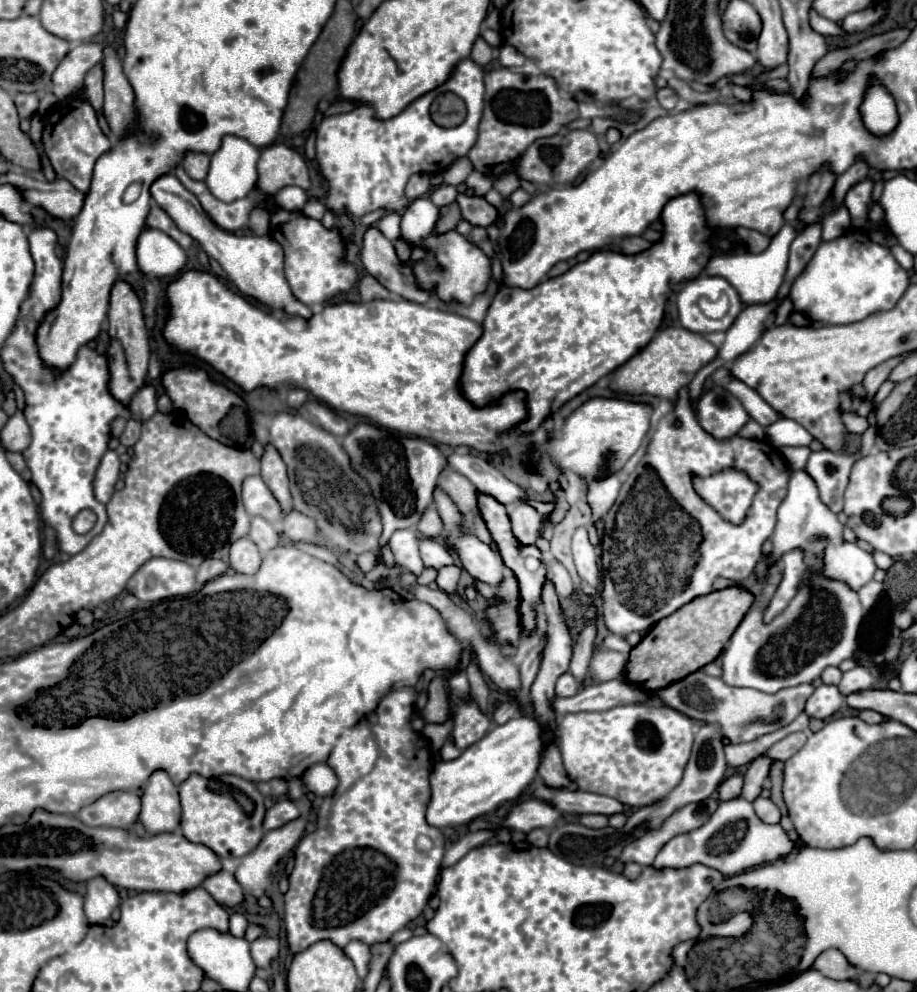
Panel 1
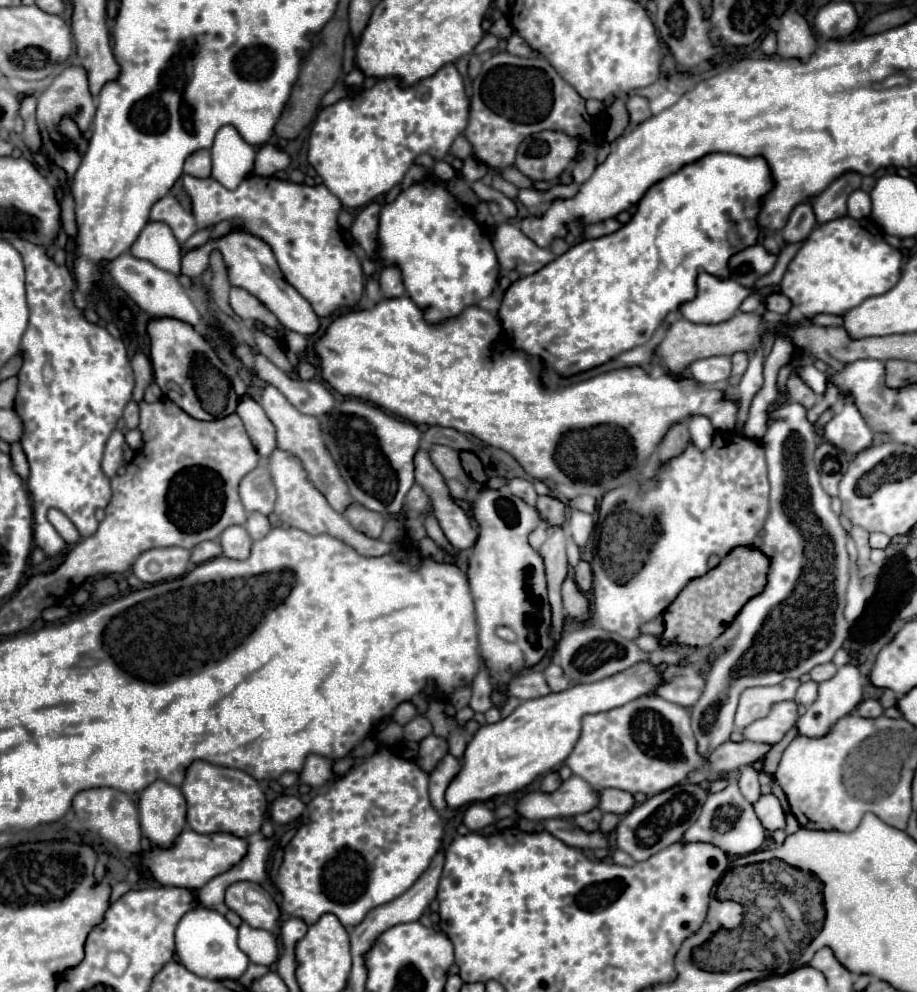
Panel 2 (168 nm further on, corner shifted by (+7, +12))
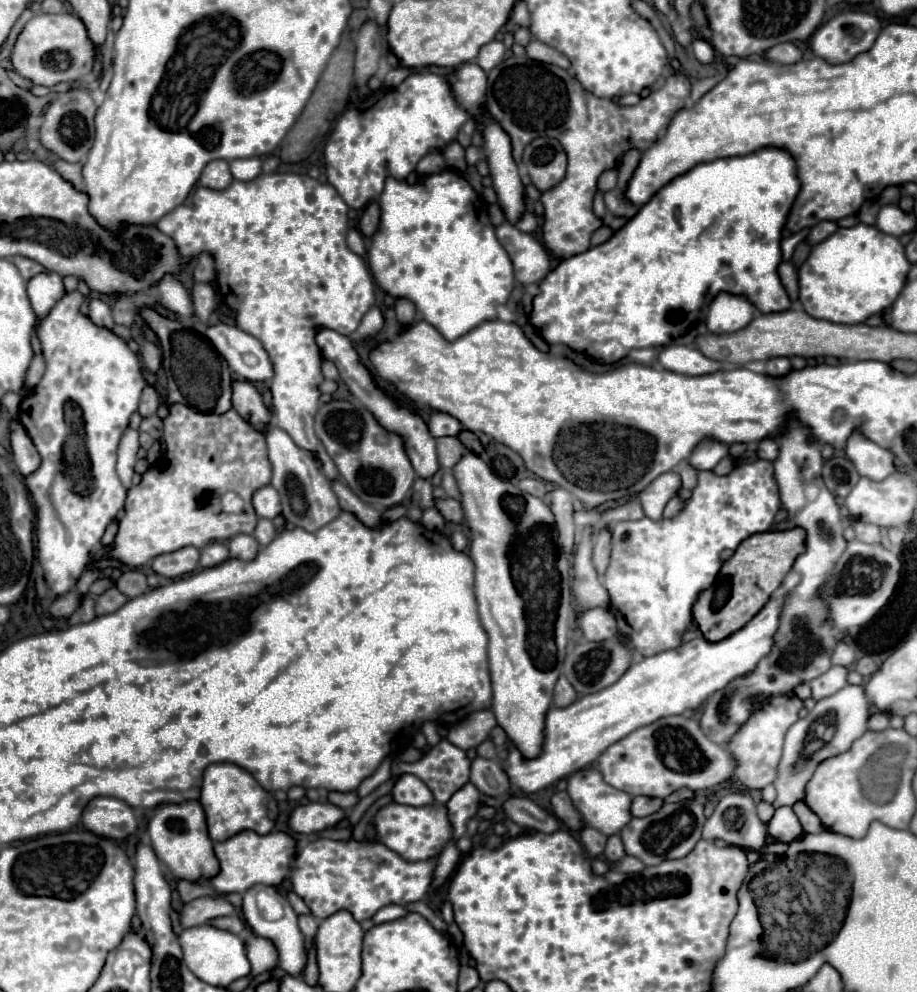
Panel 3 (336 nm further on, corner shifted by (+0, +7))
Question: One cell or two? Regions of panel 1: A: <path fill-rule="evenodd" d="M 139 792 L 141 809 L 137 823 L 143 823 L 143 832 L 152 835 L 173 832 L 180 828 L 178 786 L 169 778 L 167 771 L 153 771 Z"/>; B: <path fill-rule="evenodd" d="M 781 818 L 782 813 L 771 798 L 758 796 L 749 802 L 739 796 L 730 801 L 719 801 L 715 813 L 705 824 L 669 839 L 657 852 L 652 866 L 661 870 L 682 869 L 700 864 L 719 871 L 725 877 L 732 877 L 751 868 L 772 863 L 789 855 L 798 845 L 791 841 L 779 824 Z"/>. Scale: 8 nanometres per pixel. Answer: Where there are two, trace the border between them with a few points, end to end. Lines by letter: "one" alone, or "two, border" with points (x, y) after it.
A: one
B: two, border (752, 802), (752, 809), (762, 820), (767, 823), (778, 824)

